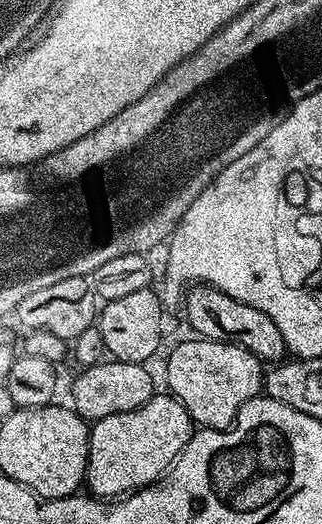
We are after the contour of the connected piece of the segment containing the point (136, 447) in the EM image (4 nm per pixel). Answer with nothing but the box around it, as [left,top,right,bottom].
[85,392,196,500]

